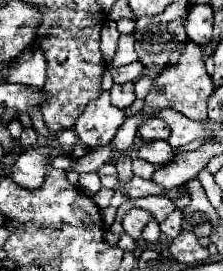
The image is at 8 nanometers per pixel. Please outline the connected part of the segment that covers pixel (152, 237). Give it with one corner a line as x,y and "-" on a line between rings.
152,219
150,225
144,227
144,241
150,243
150,245
154,245
154,243
158,243
158,239
160,239
160,227
158,227
158,223

